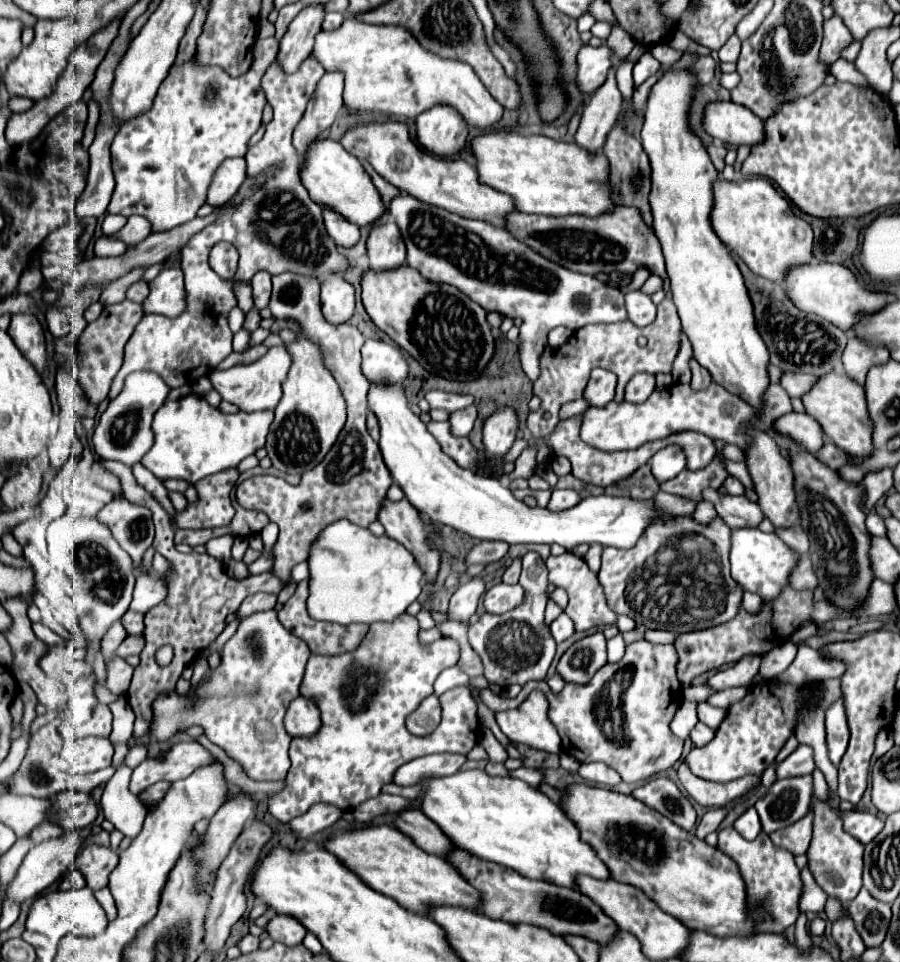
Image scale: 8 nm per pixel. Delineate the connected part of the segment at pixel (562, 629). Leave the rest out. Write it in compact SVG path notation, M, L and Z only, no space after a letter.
M561 614L559 618L555 618L555 620L551 622L551 634L553 634L553 638L555 638L557 642L567 640L573 632L575 632L575 630L573 630L573 622L571 622L571 618L569 618L567 614Z

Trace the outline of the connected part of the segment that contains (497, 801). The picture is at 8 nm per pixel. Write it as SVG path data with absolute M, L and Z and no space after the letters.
M465 770L443 778L431 778L421 804L423 814L427 814L461 850L467 850L483 860L513 868L521 872L521 876L529 876L531 880L549 880L551 884L561 884L565 888L577 888L573 884L573 876L593 876L597 880L611 880L609 868L605 868L603 860L599 860L597 852L583 844L579 828L573 820L561 812L557 804L553 804L539 788L529 786L523 780L515 778L491 778L483 770Z

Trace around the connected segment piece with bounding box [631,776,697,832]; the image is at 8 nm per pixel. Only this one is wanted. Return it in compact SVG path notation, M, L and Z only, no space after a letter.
M667 776L651 778L647 784L635 788L631 792L631 796L641 800L643 804L651 806L653 810L661 812L663 816L667 816L669 820L673 820L687 832L691 832L695 828L695 820L697 820L695 808L681 794L681 790L677 788L677 784L671 778L667 778Z

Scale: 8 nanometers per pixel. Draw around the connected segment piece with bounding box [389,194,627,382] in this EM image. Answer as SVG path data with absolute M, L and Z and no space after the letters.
M399 194L389 204L389 214L393 216L395 224L401 230L401 236L407 246L407 264L419 270L431 282L445 282L449 286L459 288L487 312L499 312L503 316L521 318L521 334L519 334L519 356L525 374L535 382L539 378L539 360L541 352L545 352L547 334L557 328L565 326L571 330L583 328L587 324L601 324L601 322L623 322L627 320L623 292L619 288L601 282L595 276L581 276L577 272L569 272L561 268L561 264L553 264L545 260L539 252L533 252L527 244L521 244L513 234L503 228L495 228L493 224L485 224L481 220L467 220L443 208L425 204L415 200L413 196Z

